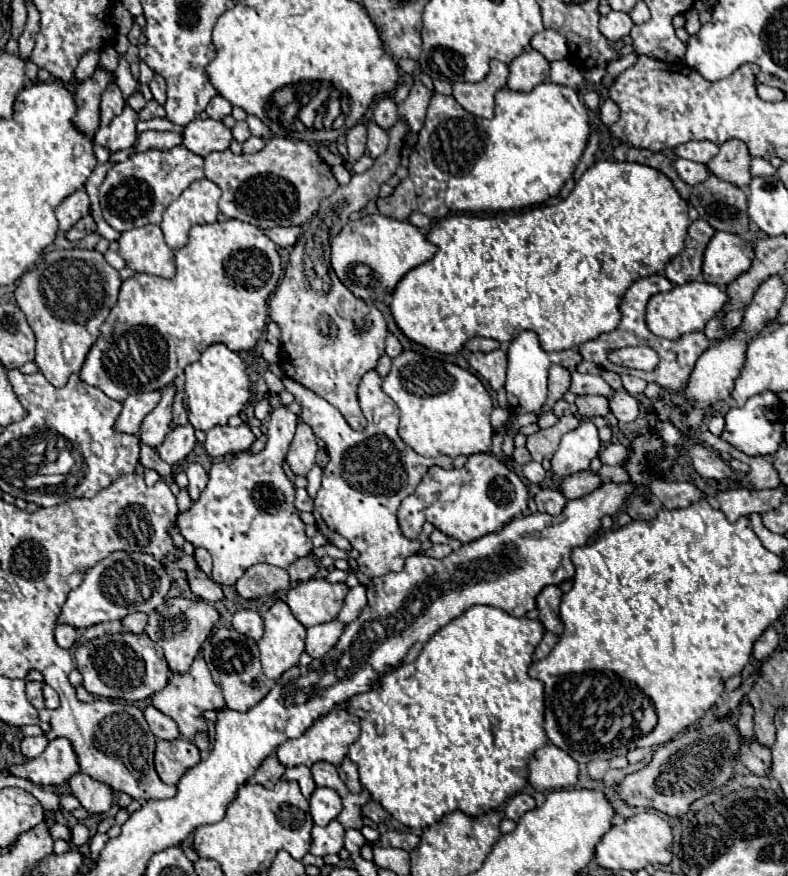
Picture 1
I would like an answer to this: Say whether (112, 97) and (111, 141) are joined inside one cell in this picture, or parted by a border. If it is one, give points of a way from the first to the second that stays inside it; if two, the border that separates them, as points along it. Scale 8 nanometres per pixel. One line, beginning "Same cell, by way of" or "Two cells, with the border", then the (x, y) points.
Two cells, with the border (100, 126), (107, 126), (113, 120), (113, 117), (116, 117), (118, 114), (121, 114), (123, 112), (123, 109), (125, 108), (126, 104)

